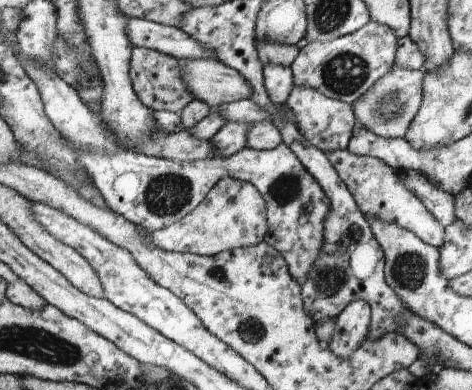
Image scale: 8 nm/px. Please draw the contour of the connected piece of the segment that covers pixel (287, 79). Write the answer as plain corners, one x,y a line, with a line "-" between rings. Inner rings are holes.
263,64
263,81
275,105
284,105
295,85
292,69
277,64

